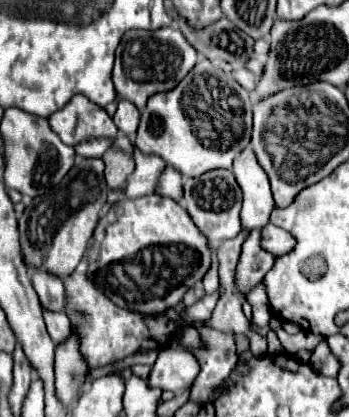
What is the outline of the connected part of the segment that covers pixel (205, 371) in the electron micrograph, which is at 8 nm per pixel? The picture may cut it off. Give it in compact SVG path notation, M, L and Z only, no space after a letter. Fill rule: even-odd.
M209 326L197 328L201 334L201 346L189 348L191 354L197 354L201 366L199 376L189 388L189 400L209 398L209 390L223 382L237 364L237 350L233 334L221 334L221 330L209 330Z

